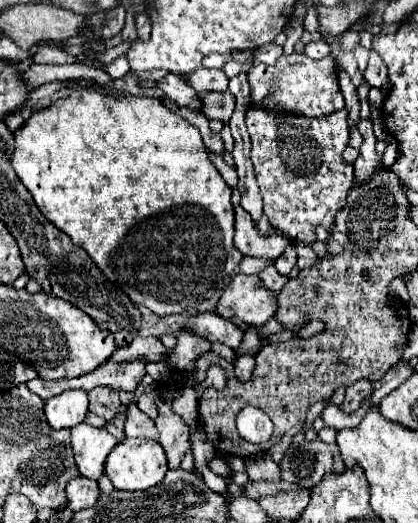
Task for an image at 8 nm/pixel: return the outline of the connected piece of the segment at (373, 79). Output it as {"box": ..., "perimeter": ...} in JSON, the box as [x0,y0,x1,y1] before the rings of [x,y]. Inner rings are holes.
{"box":[364,51,388,89],"perimeter":[[[370,51],[370,59],[368,59],[368,67],[364,71],[364,77],[366,77],[366,83],[372,85],[372,87],[378,87],[378,89],[384,89],[386,87],[386,79],[388,79],[388,71],[384,67],[384,61],[380,59],[380,55],[376,55],[376,51]]]}

